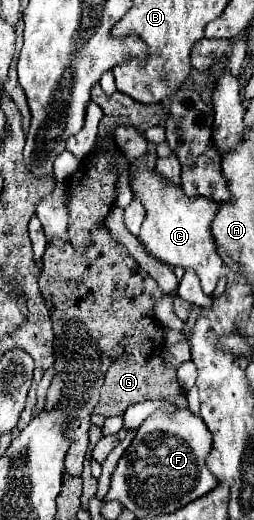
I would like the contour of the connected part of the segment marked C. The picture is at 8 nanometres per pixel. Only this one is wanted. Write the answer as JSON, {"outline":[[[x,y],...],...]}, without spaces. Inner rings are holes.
{"outline":[[[148,153],[130,161],[128,179],[130,189],[136,199],[146,209],[146,219],[142,223],[138,239],[144,243],[150,255],[168,265],[180,265],[184,269],[194,269],[202,281],[202,291],[212,295],[216,289],[216,281],[222,275],[230,275],[230,267],[218,257],[216,243],[212,237],[212,221],[218,213],[218,203],[210,203],[206,199],[190,199],[182,193],[180,187],[164,179],[154,167],[148,167]]]}

